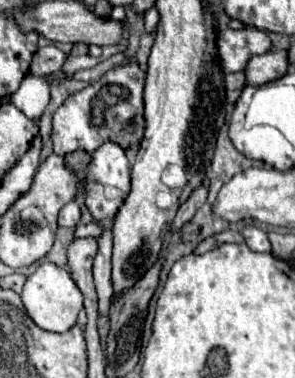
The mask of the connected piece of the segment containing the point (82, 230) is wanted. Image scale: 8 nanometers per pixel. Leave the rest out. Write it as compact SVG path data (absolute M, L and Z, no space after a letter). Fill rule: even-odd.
M88 223L88 225L78 225L74 229L74 237L92 237L92 235L98 235L102 233L102 229L96 225L96 223Z

